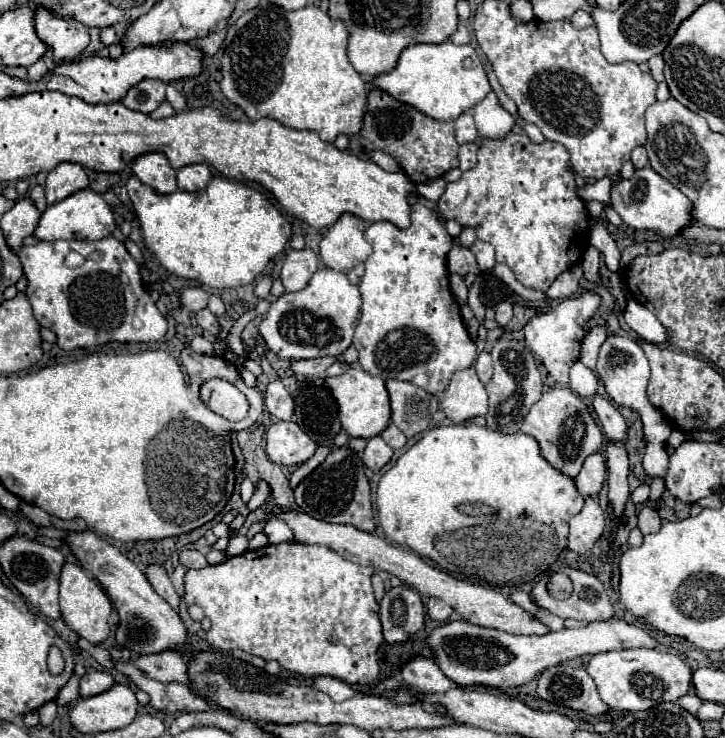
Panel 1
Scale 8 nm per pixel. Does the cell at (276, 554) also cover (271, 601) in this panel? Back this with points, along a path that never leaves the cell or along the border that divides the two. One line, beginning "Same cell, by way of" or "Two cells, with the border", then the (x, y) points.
Same cell, by way of (274, 577)

